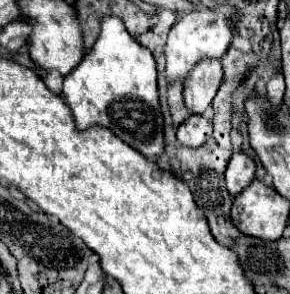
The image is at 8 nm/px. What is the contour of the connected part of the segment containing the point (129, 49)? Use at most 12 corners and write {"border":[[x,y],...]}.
{"border":[[118,17],[64,77],[78,129],[162,153],[156,61]]}

